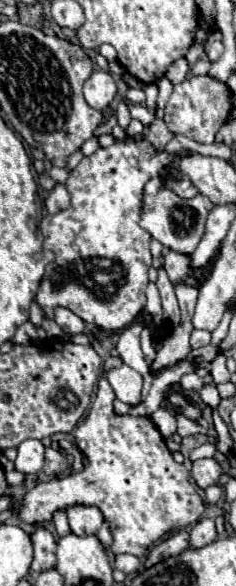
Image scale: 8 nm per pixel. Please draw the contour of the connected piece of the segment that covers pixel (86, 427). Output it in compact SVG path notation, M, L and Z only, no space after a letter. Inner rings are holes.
M101 377L91 409L75 429L75 443L87 455L89 465L81 473L61 479L59 509L75 503L97 505L111 523L113 553L131 553L141 559L165 533L197 523L205 513L205 503L189 481L189 471L173 461L153 421L149 417L113 415L113 399L111 385Z

